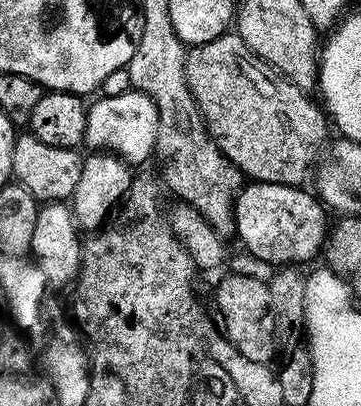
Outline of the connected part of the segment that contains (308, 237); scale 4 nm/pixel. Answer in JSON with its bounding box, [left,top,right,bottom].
[234,180,328,267]

